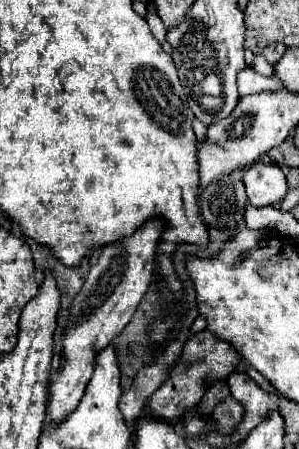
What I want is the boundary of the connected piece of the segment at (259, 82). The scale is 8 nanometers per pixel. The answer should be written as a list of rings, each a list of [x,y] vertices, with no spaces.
[[[245,68],[239,72],[237,78],[237,86],[239,86],[239,94],[247,96],[247,94],[255,94],[255,92],[263,92],[263,90],[279,90],[281,82],[277,78],[263,78],[261,74],[253,72],[251,68]]]

